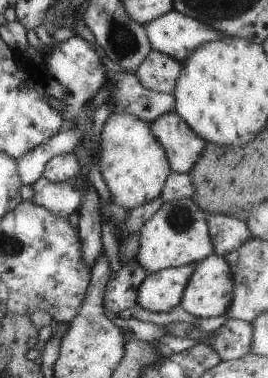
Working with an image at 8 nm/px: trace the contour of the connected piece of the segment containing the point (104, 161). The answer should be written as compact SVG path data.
M113 112L105 121L99 139L102 147L100 155L101 174L112 194L111 198L117 204L131 211L139 205L151 202L161 196L162 190L166 186L167 177L172 173L172 170L167 153L153 134L149 122L134 117L129 112Z

